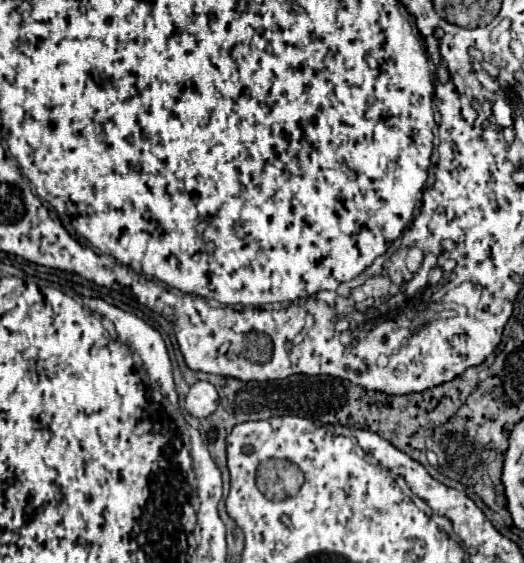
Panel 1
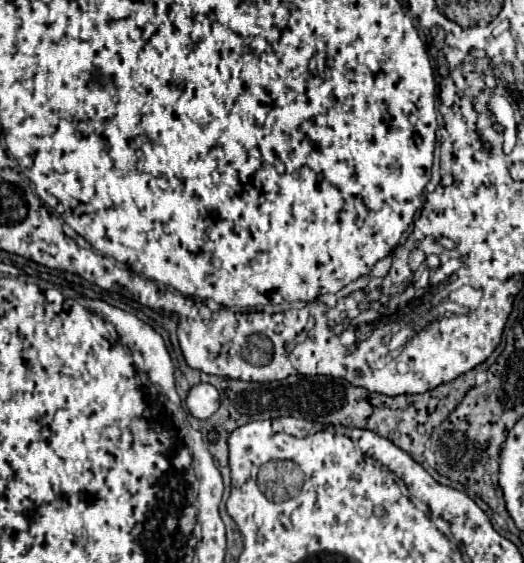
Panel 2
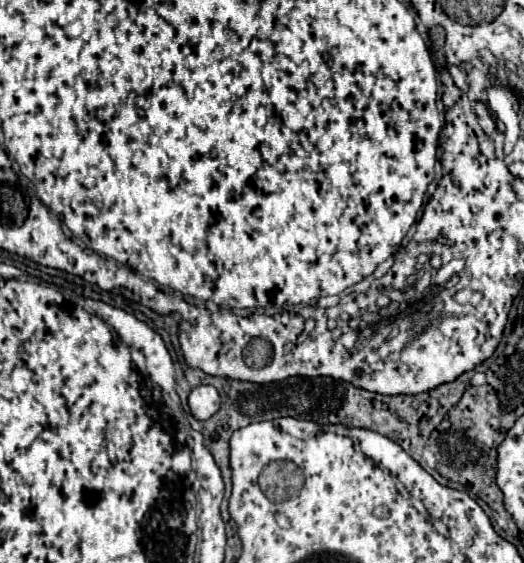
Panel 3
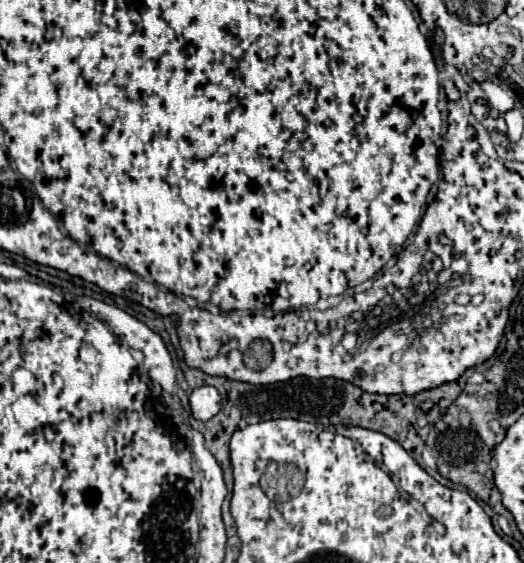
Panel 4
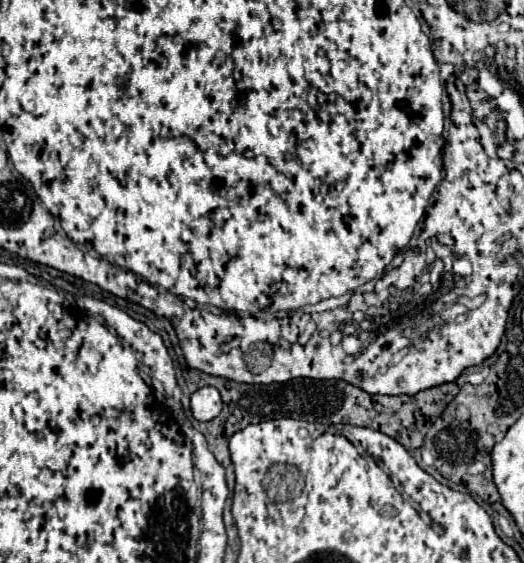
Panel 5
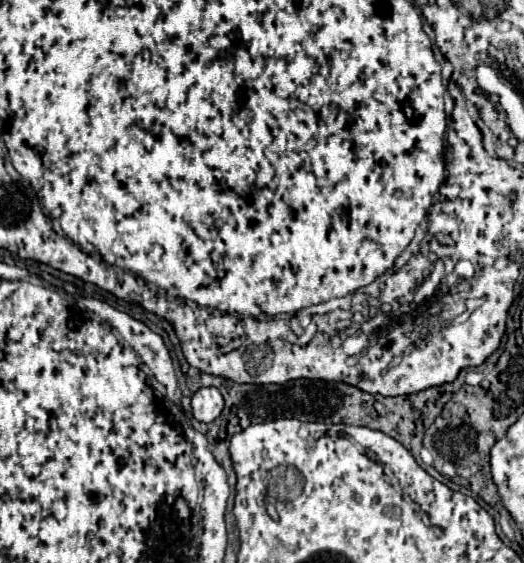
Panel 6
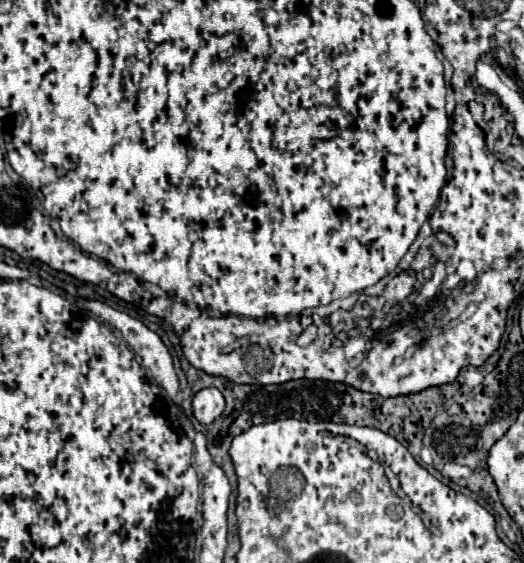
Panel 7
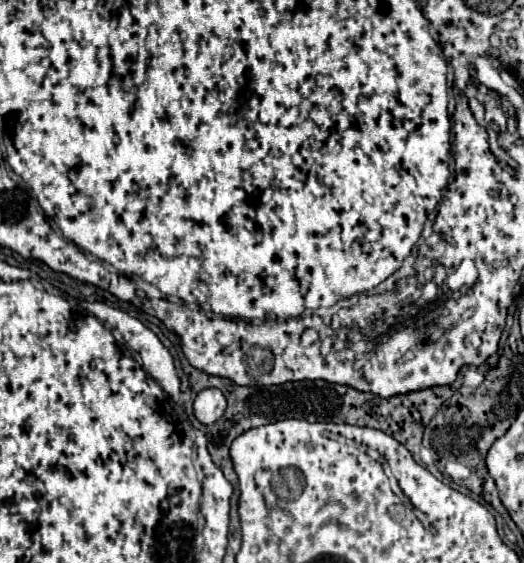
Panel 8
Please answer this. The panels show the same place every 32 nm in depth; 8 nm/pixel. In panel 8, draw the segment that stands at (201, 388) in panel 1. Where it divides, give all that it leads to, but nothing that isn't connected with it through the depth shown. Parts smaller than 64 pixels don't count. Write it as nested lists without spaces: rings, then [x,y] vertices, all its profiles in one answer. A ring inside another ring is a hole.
[[[218,388],[202,390],[194,400],[194,416],[202,424],[214,424],[226,410],[226,398]]]

